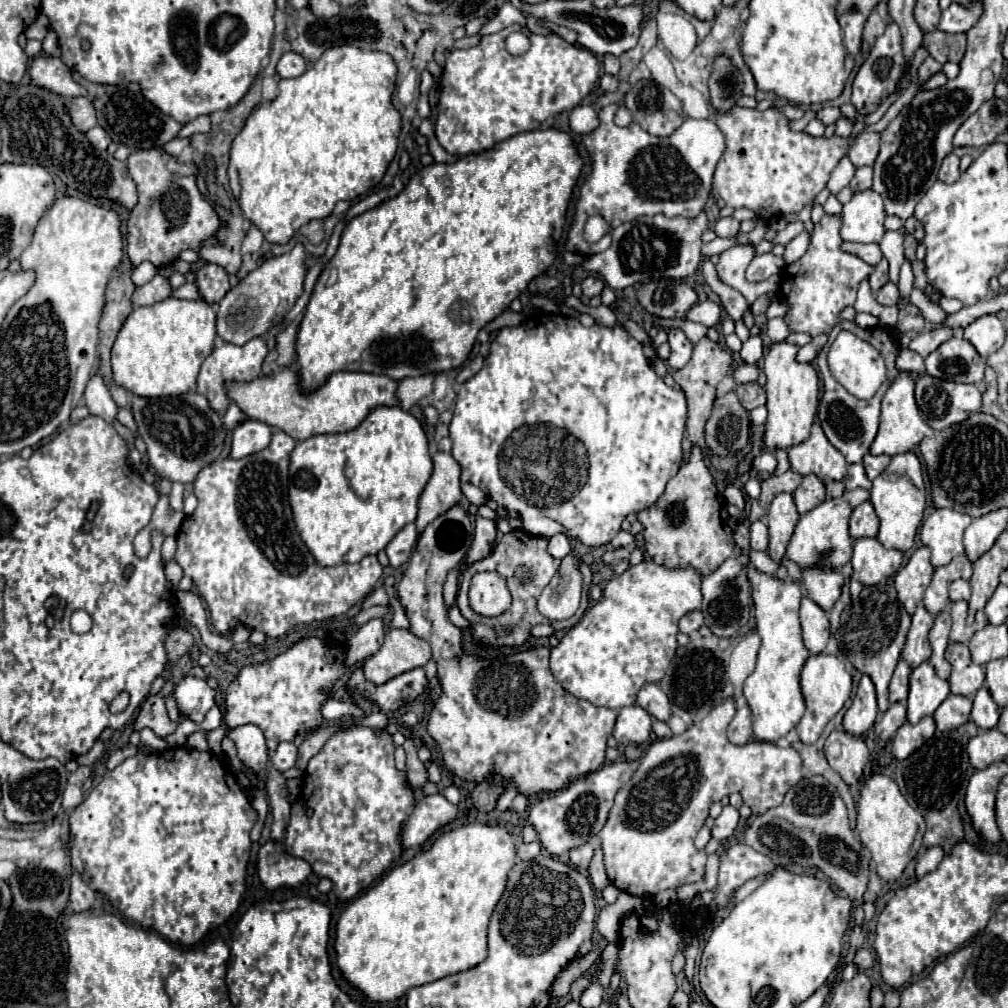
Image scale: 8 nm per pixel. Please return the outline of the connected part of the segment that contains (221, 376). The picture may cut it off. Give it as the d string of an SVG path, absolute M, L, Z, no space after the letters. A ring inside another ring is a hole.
M252 338L244 346L236 346L236 344L226 344L224 342L222 346L214 348L212 354L202 362L196 392L206 396L210 408L214 408L214 412L218 412L222 416L226 412L228 404L230 404L230 398L228 398L224 386L228 382L250 382L250 380L256 380L262 374L262 362L264 362L266 354L268 354L268 348L266 348L266 342L262 338Z

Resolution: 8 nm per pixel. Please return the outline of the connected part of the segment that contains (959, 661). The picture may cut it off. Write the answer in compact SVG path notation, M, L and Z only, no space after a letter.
M948 644L946 660L952 664L952 676L948 678L952 694L974 696L984 684L984 668L974 664L966 644Z

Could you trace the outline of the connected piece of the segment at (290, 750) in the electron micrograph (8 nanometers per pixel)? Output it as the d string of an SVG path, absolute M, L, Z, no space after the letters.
M280 742L274 756L270 758L272 766L282 770L282 772L292 768L296 764L296 760L298 760L298 748L296 748L294 742Z

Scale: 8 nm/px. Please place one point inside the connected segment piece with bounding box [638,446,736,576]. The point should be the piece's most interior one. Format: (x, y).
(684, 528)

